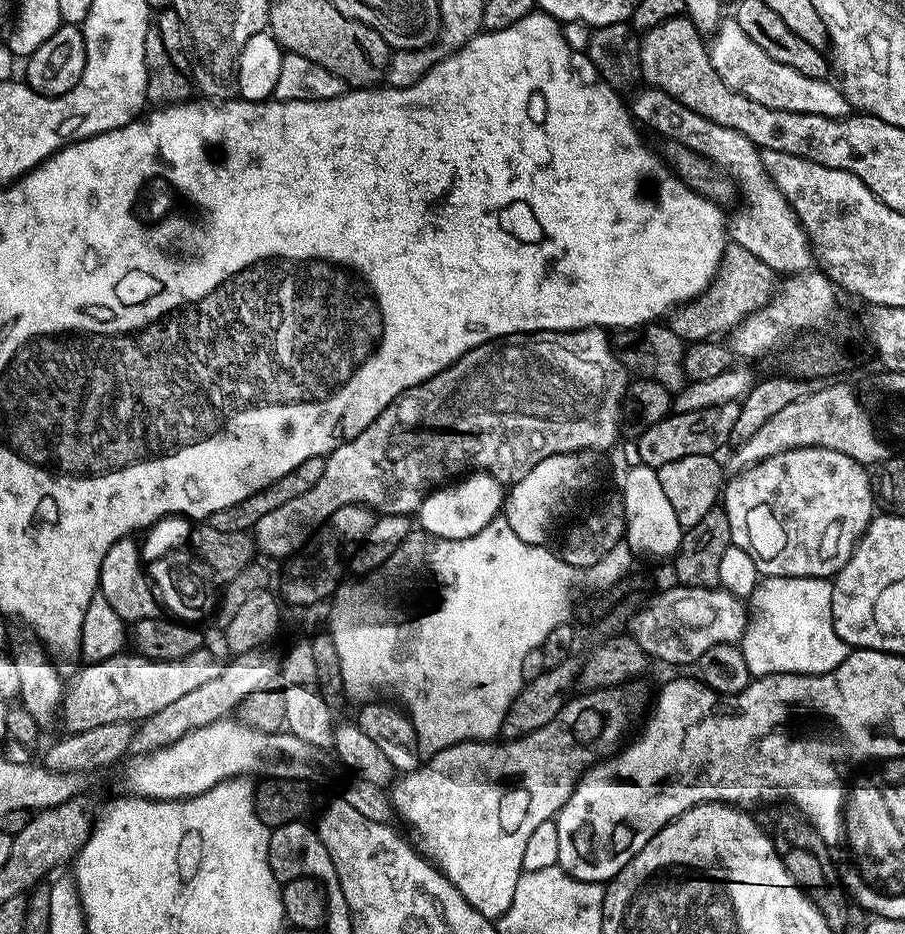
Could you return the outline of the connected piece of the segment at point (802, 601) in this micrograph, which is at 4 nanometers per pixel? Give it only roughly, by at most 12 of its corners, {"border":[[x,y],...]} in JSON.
{"border":[[765,576],[738,645],[749,677],[847,658],[832,580]]}

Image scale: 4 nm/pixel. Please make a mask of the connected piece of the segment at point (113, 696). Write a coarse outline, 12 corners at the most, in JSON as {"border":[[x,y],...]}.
{"border":[[209,650],[121,654],[67,681],[69,733],[141,722],[212,680]]}

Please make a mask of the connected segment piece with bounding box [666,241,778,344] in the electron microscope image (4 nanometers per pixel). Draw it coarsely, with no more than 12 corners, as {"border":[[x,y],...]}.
{"border":[[724,247],[707,290],[666,325],[688,344],[731,333],[769,303],[778,276]]}

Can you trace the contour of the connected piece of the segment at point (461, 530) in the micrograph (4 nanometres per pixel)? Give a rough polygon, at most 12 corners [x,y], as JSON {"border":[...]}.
{"border":[[477,470],[437,488],[419,531],[470,538],[501,515],[505,485]]}

